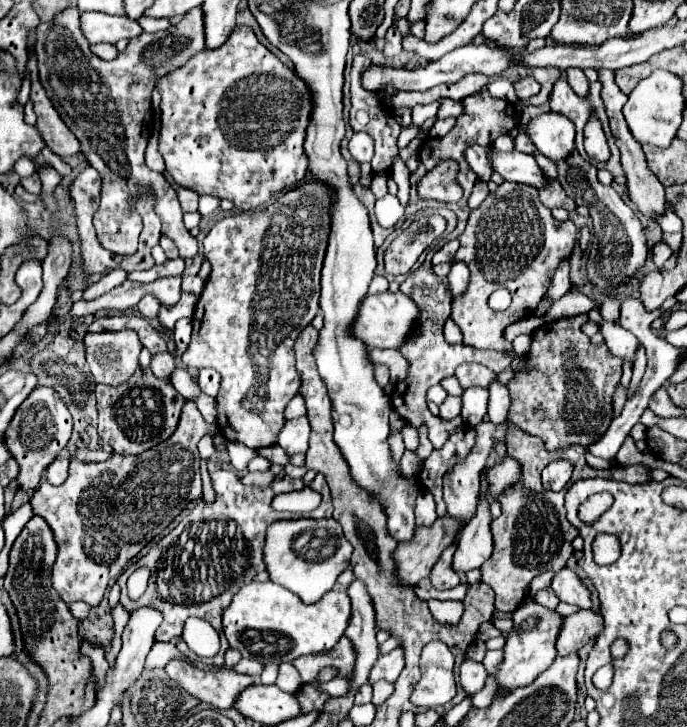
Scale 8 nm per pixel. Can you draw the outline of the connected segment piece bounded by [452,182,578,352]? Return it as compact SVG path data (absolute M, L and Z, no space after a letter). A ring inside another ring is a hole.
M502 182L496 196L488 194L486 200L476 210L470 212L468 226L466 226L464 234L458 238L460 248L454 256L454 260L464 262L472 274L466 294L462 294L462 298L456 298L452 302L452 320L462 330L464 344L468 344L472 348L512 352L512 344L504 338L506 326L510 326L516 320L526 318L528 314L534 314L538 302L544 296L544 284L548 288L560 260L564 260L572 254L572 250L576 246L576 234L578 234L578 228L574 226L572 220L566 220L562 224L558 220L554 220L550 210L546 206L542 206L542 202L538 200L538 190L532 186L516 184L516 182ZM498 288L506 288L512 294L512 304L504 312L494 312L488 306L488 296Z

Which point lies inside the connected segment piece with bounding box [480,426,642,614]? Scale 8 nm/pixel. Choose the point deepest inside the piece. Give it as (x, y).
(532, 535)

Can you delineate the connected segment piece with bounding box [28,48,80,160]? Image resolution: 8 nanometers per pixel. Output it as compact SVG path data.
M30 48L30 58L28 58L28 70L30 70L30 80L32 80L32 94L30 100L34 104L34 112L38 116L38 132L42 134L46 146L62 156L64 160L80 152L80 142L78 138L68 130L68 126L62 122L62 118L56 114L52 102L48 100L40 80L38 80L38 68L36 68L36 54Z

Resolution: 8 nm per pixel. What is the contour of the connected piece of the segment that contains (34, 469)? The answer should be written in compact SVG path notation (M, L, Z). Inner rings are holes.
M36 386L30 392L30 398L22 402L22 406L16 410L6 434L4 434L4 444L8 452L16 458L20 464L20 474L18 474L18 484L26 490L34 490L42 478L42 472L56 460L60 450L66 446L72 434L72 416L58 396L56 390L50 386Z

